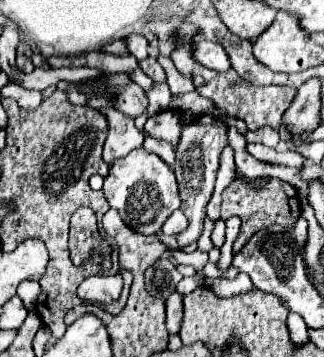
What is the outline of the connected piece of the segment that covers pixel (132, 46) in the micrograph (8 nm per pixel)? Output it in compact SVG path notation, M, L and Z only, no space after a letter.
M137 33L127 35L127 47L129 47L129 53L135 55L139 61L143 61L147 57L149 43L147 43L147 39L143 35L137 35Z

